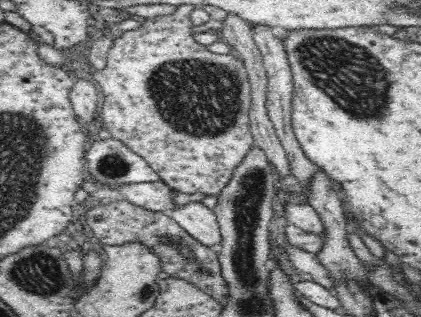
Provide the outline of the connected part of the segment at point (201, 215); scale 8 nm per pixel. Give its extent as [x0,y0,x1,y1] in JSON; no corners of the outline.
[170,204,222,248]

